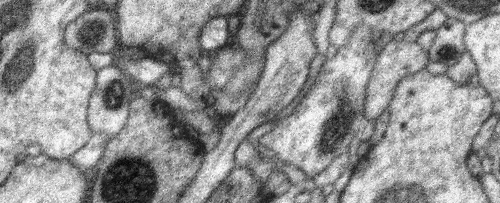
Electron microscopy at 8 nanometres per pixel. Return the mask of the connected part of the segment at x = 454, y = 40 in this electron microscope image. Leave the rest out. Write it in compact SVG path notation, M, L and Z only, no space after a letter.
M447 18L435 32L435 40L433 46L427 50L429 62L439 62L445 64L447 68L457 64L459 56L465 52L465 28L467 24L463 24L457 18Z

